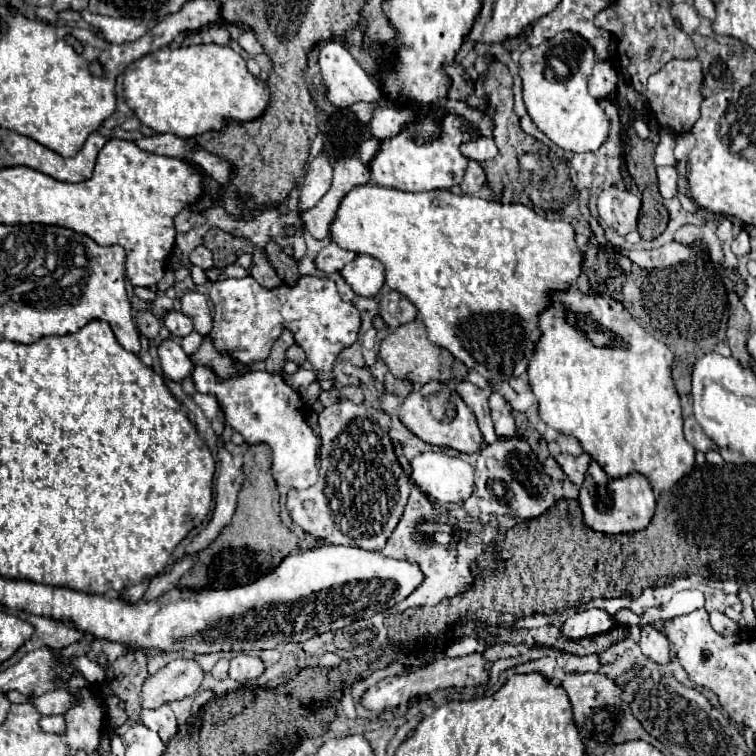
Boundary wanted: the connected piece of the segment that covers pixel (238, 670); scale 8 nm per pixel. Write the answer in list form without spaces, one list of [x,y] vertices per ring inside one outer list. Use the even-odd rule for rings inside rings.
[[[239,652],[235,658],[231,658],[231,668],[229,668],[229,678],[237,680],[237,682],[247,682],[247,680],[255,680],[265,672],[265,664],[259,656],[253,654],[245,654]]]

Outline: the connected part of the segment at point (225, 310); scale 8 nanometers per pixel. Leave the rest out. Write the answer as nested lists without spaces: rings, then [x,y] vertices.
[[[311,274],[299,276],[293,286],[281,284],[271,290],[257,284],[251,276],[217,280],[209,290],[209,298],[215,306],[215,324],[211,330],[215,348],[245,364],[265,360],[277,336],[288,329],[296,344],[305,350],[311,366],[317,372],[331,372],[341,350],[357,342],[361,328],[359,310],[351,302],[343,302],[339,298],[335,282]]]

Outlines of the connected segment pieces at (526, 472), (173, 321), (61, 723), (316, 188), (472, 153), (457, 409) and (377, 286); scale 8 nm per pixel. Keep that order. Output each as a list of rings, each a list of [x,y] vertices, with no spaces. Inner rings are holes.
[[[517,436],[499,438],[479,452],[475,470],[475,494],[483,514],[497,514],[497,508],[505,506],[511,516],[519,516],[523,520],[537,518],[555,504],[555,488],[551,478],[543,472],[543,466],[533,454],[531,446]]]
[[[167,312],[163,316],[163,324],[173,336],[179,336],[179,338],[183,338],[183,336],[193,332],[193,322],[181,312]]]
[[[53,714],[53,716],[41,716],[39,726],[41,726],[41,730],[45,730],[45,732],[63,734],[63,732],[65,732],[65,718],[63,718],[61,714]]]
[[[319,154],[309,164],[309,172],[307,172],[305,182],[301,186],[301,192],[299,192],[299,210],[313,208],[321,200],[321,196],[329,190],[331,178],[333,178],[333,168],[329,164],[329,158],[325,154]]]
[[[479,136],[479,138],[471,138],[469,142],[463,142],[461,154],[465,154],[465,158],[469,158],[469,160],[483,162],[483,160],[491,160],[497,156],[497,146],[495,146],[493,138]]]
[[[427,382],[419,390],[411,392],[401,404],[397,416],[403,426],[409,428],[417,438],[433,446],[447,446],[465,454],[473,454],[483,442],[473,412],[455,390],[441,382]]]
[[[361,254],[341,270],[341,276],[357,296],[373,298],[385,284],[385,266],[377,258]]]

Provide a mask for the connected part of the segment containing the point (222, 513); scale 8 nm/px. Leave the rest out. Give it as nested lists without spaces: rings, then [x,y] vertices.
[[[221,448],[219,462],[217,462],[217,480],[215,480],[215,512],[213,512],[213,518],[209,520],[209,524],[185,548],[185,556],[201,552],[231,522],[241,482],[243,482],[241,468],[235,468],[233,456],[225,448]]]

